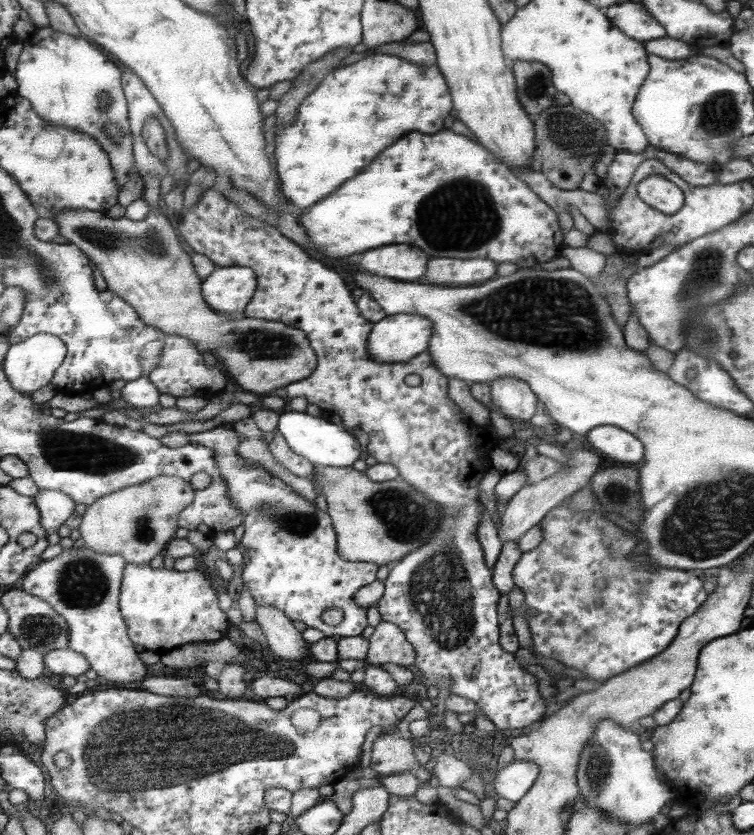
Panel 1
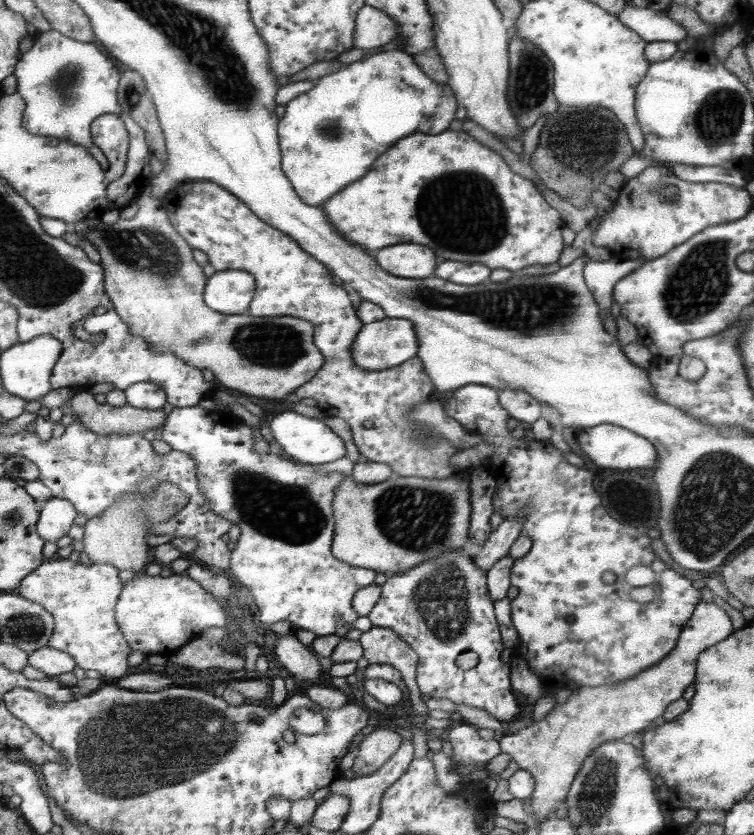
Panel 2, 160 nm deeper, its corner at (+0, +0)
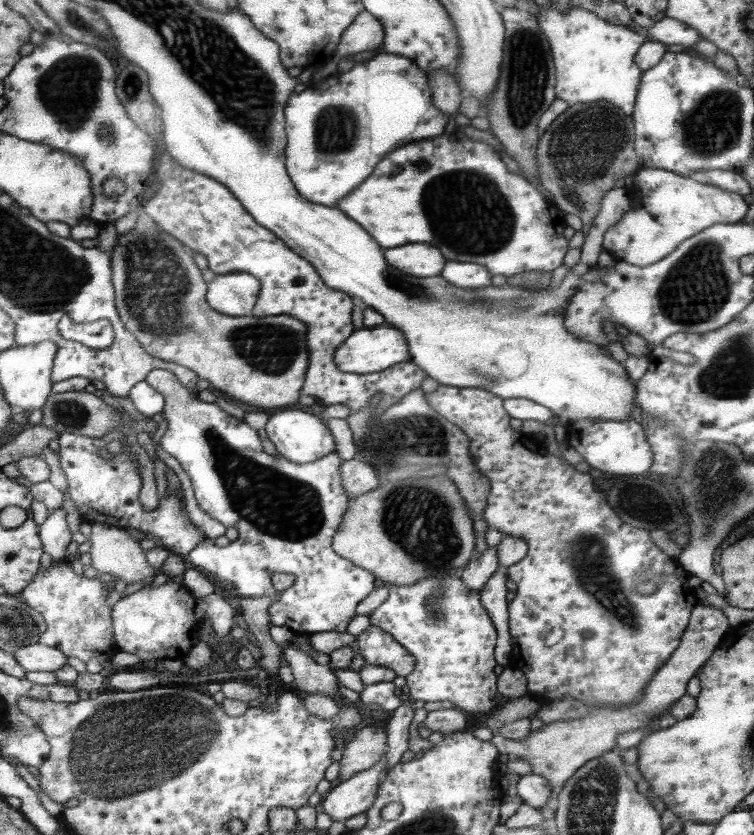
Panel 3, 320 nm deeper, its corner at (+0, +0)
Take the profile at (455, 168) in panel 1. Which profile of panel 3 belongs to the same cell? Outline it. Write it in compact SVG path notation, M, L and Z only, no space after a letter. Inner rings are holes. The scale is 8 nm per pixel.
M461 129L388 152L371 172L371 180L336 208L363 224L383 248L431 242L443 248L447 260L471 260L483 265L490 276L550 272L562 264L569 249L561 231L561 212L522 175L509 172L491 145L472 141ZM413 154L417 159L419 154L425 156L429 166L425 172L417 172Z

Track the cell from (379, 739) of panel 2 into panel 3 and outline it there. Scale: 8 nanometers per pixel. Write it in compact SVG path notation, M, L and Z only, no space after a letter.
M367 726L355 733L355 736L344 744L337 780L349 778L353 773L369 768L379 757L385 754L385 734L379 728Z

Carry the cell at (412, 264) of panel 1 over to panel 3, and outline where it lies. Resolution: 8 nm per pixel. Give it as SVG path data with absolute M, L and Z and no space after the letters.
M403 244L403 248L389 248L385 257L387 264L393 268L419 278L439 276L445 264L439 250L427 244Z

